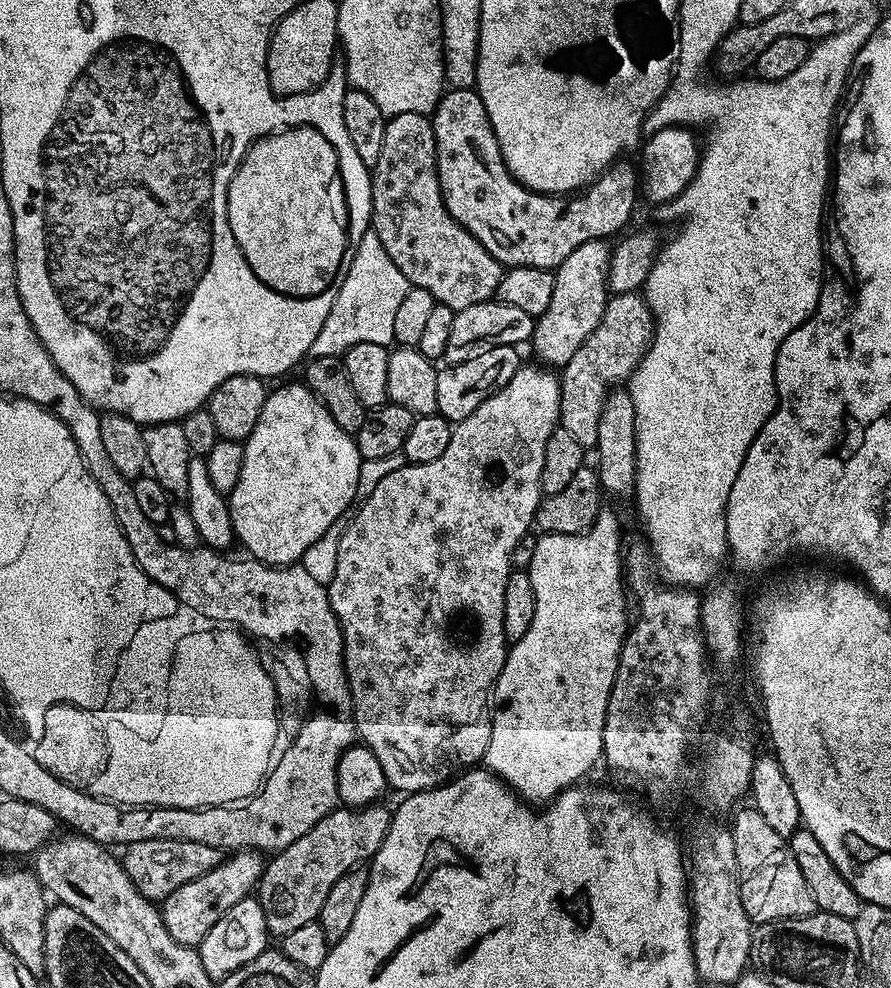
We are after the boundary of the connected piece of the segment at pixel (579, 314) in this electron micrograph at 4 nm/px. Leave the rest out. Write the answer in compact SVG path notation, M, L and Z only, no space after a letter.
M603 239L592 240L574 249L560 267L555 269L554 298L550 301L550 310L539 317L534 328L536 352L547 367L564 370L589 336L600 328L608 312L608 271L612 263L612 252L604 243Z

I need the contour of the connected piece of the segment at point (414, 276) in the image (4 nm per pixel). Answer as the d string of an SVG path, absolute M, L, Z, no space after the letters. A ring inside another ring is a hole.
M404 113L389 119L385 126L388 144L382 142L381 157L372 172L372 214L371 231L390 254L394 266L406 274L412 288L421 288L429 292L437 304L445 304L451 308L471 305L484 293L495 293L504 277L505 265L499 264L492 253L487 252L469 232L461 228L448 215L444 201L436 205L436 212L428 212L428 208L420 208L420 196L416 196L416 204L412 204L412 196L408 196L408 188L404 188L404 180L416 180L416 168L430 168L434 162L436 151L436 132L431 119L416 113Z

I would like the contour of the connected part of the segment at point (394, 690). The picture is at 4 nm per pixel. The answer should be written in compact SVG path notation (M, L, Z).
M524 368L508 385L505 383L495 394L489 396L476 413L464 420L463 424L455 425L454 431L448 436L448 445L437 460L428 464L412 464L401 470L393 471L391 476L385 476L379 482L380 485L368 496L368 501L360 508L360 513L348 524L348 529L339 537L340 553L337 556L337 572L330 584L332 610L339 620L343 629L344 647L346 660L349 665L357 664L364 671L376 700L380 703L380 713L376 716L376 733L372 736L370 749L375 753L378 762L382 764L382 770L388 779L388 788L404 792L400 794L415 794L423 792L433 783L432 776L428 771L435 764L451 758L455 752L464 752L468 743L475 734L475 724L484 716L484 707L489 707L490 693L493 691L497 677L504 668L504 662L508 659L510 641L504 629L504 596L507 594L508 577L514 571L512 565L512 551L517 551L516 528L508 528L504 536L500 536L500 528L494 528L494 538L502 540L484 540L484 532L492 532L494 504L484 504L484 480L493 471L496 459L500 451L511 442L515 436L519 438L544 438L551 433L556 426L546 418L544 414L548 404L552 404L560 398L561 381L551 376L551 371L540 368Z

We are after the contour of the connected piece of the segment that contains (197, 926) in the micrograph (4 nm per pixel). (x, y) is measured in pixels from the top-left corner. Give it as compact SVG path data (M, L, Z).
M240 852L202 879L195 880L181 890L175 891L170 898L162 902L160 911L170 938L180 946L198 948L203 945L213 925L229 909L249 897L259 885L266 871L266 862L256 852Z

